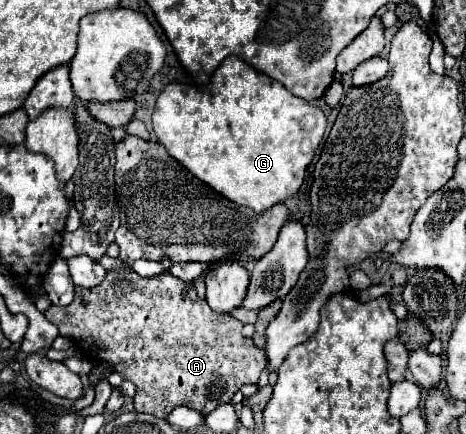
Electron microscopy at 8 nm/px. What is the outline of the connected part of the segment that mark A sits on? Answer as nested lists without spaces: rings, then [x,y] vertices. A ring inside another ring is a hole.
[[[132,268],[108,270],[96,288],[76,288],[76,296],[68,306],[50,306],[44,316],[58,326],[60,334],[76,344],[76,350],[90,362],[108,366],[124,380],[136,384],[134,408],[152,416],[166,416],[176,406],[188,406],[208,416],[216,406],[230,402],[242,384],[258,384],[266,368],[264,352],[254,346],[252,338],[242,334],[242,322],[230,314],[216,314],[206,300],[198,300],[194,286],[160,274],[142,278]]]

